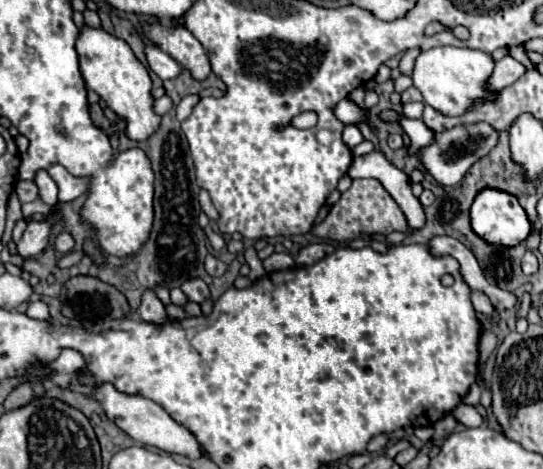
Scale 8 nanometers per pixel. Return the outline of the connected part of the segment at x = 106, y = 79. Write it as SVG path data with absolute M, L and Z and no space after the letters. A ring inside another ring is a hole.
M83 25L77 37L77 53L79 53L79 65L87 87L99 93L101 99L107 103L107 107L127 121L127 135L131 139L135 141L147 139L159 127L161 117L153 113L149 73L133 55L131 47L123 39L113 37L101 27L95 29Z

